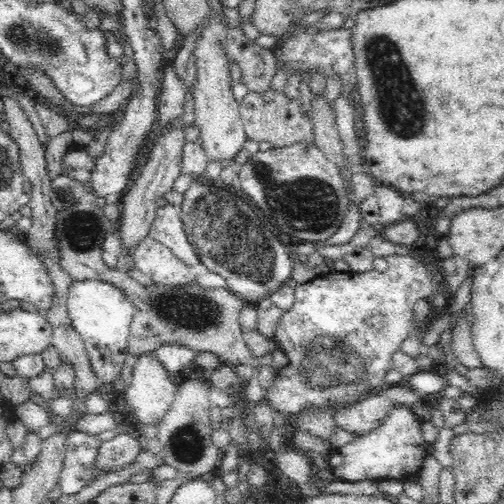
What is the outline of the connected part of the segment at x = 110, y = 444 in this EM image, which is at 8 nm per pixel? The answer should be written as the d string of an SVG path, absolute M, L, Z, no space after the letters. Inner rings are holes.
M118 434L114 438L104 441L96 456L98 475L108 471L117 471L127 464L134 463L140 452L141 444L130 434Z

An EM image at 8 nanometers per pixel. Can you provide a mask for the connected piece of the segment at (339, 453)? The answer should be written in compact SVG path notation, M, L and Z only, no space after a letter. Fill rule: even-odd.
M394 405L383 421L378 430L364 436L357 435L347 445L329 450L326 459L334 478L350 482L370 479L376 484L380 479L405 482L418 475L429 451L429 441L422 434L421 420L411 408ZM375 477L378 477L376 481Z

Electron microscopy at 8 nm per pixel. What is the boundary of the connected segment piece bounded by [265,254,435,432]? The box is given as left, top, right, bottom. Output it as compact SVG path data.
M391 254L386 260L388 269L385 272L332 270L295 287L296 301L292 308L284 311L274 333L279 348L268 357L269 365L279 373L265 394L272 409L282 412L288 420L287 432L295 429L295 422L303 410L329 408L334 412L387 385L384 376L393 368L392 356L400 350L400 344L410 332L414 304L420 298L432 295L435 289L431 273L422 261L400 254Z

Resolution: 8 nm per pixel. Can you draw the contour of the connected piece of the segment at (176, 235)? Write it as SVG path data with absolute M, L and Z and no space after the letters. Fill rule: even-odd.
M166 204L158 208L148 236L167 246L176 258L191 267L201 261L196 248L188 242L180 214L180 208L174 204Z

